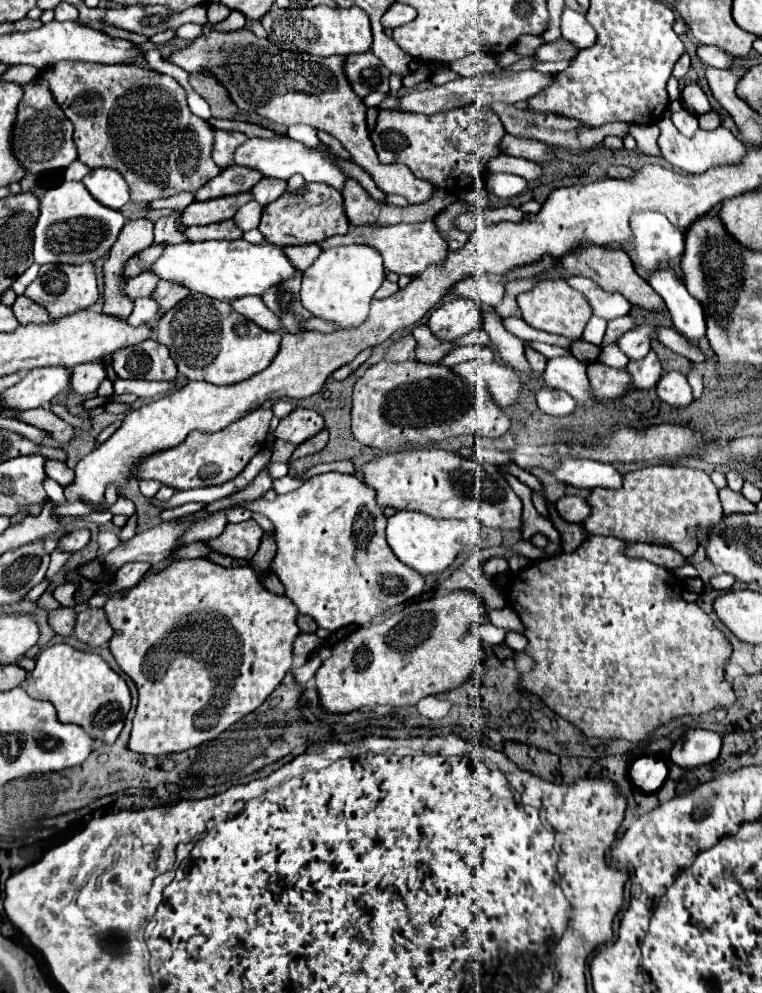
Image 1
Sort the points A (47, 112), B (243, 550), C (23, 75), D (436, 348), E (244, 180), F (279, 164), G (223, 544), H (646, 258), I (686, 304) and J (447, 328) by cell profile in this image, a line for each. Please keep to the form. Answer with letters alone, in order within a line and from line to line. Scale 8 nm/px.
A
B G
C
D
E
F
H
I
J

